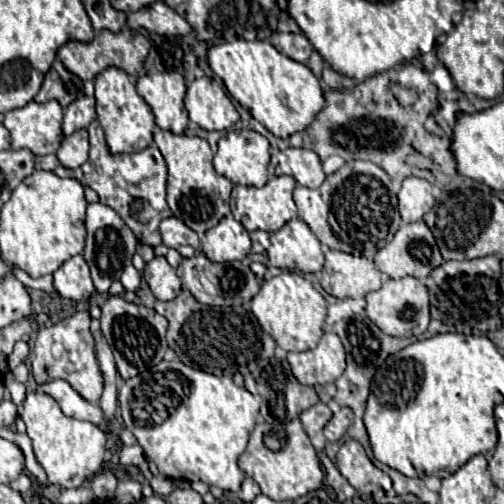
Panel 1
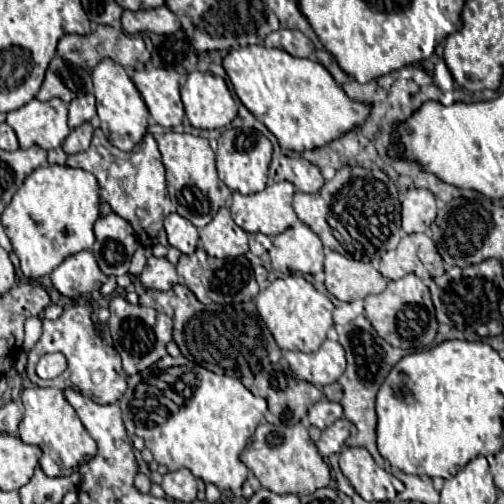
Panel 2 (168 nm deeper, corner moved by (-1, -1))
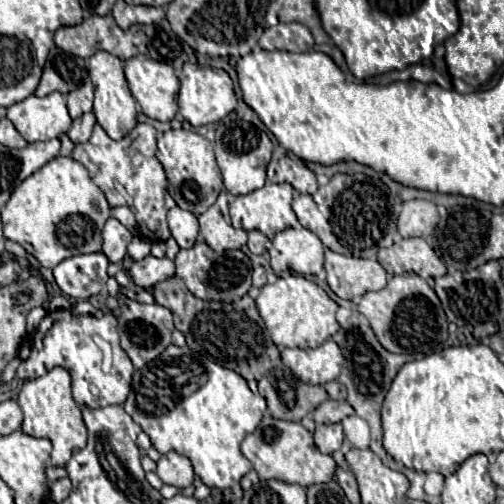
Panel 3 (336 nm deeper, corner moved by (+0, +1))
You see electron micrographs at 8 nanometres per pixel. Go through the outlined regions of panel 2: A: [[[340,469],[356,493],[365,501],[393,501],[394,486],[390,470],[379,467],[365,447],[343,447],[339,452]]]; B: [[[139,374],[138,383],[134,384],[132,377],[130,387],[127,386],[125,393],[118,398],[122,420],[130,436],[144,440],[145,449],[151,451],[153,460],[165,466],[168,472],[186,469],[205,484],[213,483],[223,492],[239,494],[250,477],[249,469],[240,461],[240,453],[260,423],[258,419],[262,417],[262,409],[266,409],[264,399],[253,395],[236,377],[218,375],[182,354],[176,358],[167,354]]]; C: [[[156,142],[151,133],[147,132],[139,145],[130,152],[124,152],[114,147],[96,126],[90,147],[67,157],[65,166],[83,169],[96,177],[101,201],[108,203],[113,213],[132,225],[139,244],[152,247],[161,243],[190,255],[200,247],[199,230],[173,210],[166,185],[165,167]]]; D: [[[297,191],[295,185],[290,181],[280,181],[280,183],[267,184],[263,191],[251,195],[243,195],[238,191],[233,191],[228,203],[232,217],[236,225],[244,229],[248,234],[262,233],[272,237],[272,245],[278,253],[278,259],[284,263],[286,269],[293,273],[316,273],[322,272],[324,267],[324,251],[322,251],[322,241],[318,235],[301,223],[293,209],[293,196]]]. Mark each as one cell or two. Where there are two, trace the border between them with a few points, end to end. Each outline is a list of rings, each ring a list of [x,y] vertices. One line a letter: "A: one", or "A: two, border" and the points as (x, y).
A: one
B: one
C: two, border (173, 211), (162, 222), (166, 242), (169, 245)
D: two, border (298, 219), (291, 226), (272, 237)

